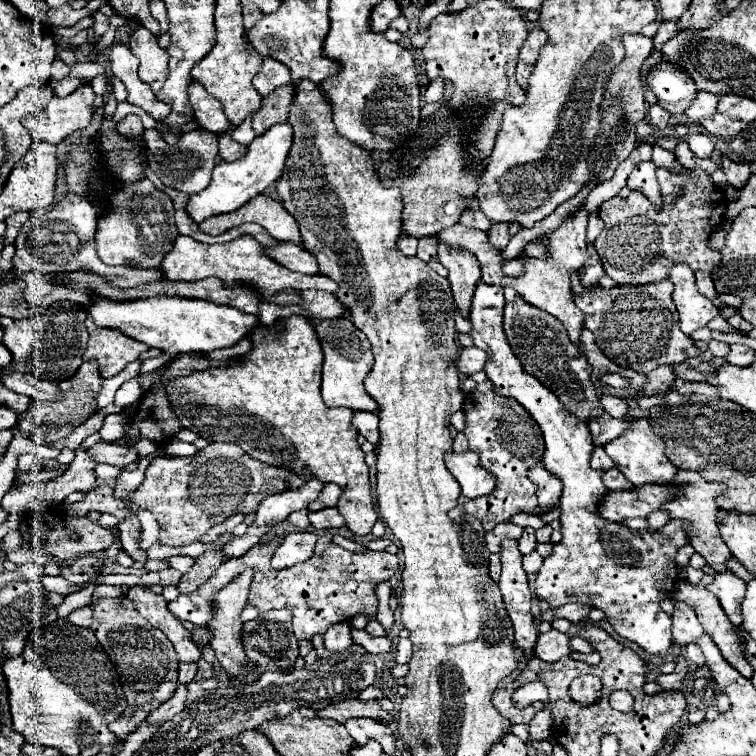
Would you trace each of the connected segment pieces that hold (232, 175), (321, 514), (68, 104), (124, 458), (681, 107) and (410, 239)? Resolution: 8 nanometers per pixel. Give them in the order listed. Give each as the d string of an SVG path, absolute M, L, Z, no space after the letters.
M276 124L270 128L264 136L258 136L250 142L248 152L234 162L218 162L212 174L212 180L208 188L204 188L198 194L192 194L186 202L186 214L196 222L204 222L210 216L216 214L228 214L244 206L250 198L258 196L264 188L268 188L272 182L280 178L280 172L284 168L284 160L292 146L292 128L290 124Z
M324 508L318 512L310 512L310 524L314 528L342 528L344 518L340 516L338 508Z
M82 86L66 98L54 96L40 116L24 116L22 124L30 132L32 140L60 144L76 130L84 130L92 118L92 104L94 104L94 90L92 86Z
M98 442L90 448L90 456L96 462L114 464L114 466L128 466L132 462L138 462L138 450L134 446L116 446L116 444L104 444Z
M668 62L658 64L650 72L646 82L656 94L658 104L670 114L682 114L688 108L688 104L692 104L692 98L698 92L692 78L684 70Z
M402 232L400 240L398 240L398 248L406 254L406 256L416 256L416 244L418 240L414 236L408 236L406 232Z

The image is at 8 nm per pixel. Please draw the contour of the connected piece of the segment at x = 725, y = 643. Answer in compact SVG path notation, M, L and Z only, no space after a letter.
M704 576L698 584L676 584L674 600L682 600L694 608L700 624L714 638L728 664L734 666L742 676L750 678L754 670L740 650L744 638L738 636L734 624L724 616L724 610L720 608L716 596L706 590L706 580L710 580L710 576Z

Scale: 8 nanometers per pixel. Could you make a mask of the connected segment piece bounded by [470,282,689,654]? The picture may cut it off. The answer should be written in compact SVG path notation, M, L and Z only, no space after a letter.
M480 282L470 306L470 336L474 338L474 346L488 354L484 372L494 390L504 396L514 396L538 422L546 444L542 462L564 484L560 498L562 542L554 546L548 558L544 558L534 582L536 594L552 608L564 606L568 602L600 608L622 638L636 642L650 654L662 654L672 646L672 619L658 602L674 588L676 552L689 544L686 523L671 519L660 532L632 532L626 526L608 522L600 516L596 506L608 490L602 484L602 472L590 466L594 446L588 424L584 420L576 420L576 416L572 416L560 404L552 390L544 388L540 380L534 380L532 374L524 372L520 360L504 336L502 310L504 290L500 286L488 286Z

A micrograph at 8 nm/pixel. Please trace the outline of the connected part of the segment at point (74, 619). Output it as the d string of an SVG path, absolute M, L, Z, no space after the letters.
M82 606L82 608L74 610L74 612L68 616L68 620L70 620L72 624L76 624L76 626L88 628L88 626L92 624L92 608L90 608L90 606Z

